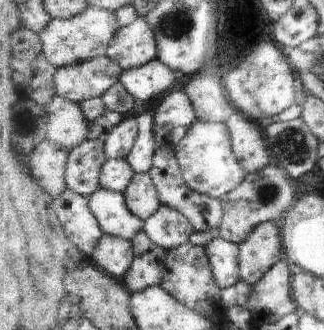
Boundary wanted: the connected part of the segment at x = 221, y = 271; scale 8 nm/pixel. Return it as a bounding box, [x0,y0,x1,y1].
[208,236,244,289]

